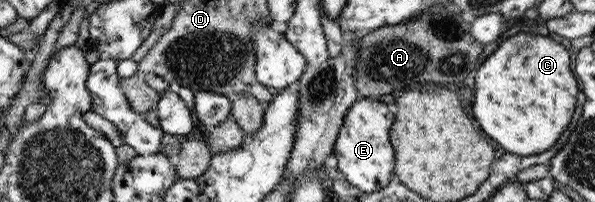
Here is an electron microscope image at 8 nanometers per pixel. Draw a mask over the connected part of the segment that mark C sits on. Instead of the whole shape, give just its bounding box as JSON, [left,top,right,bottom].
[473,33,579,157]

